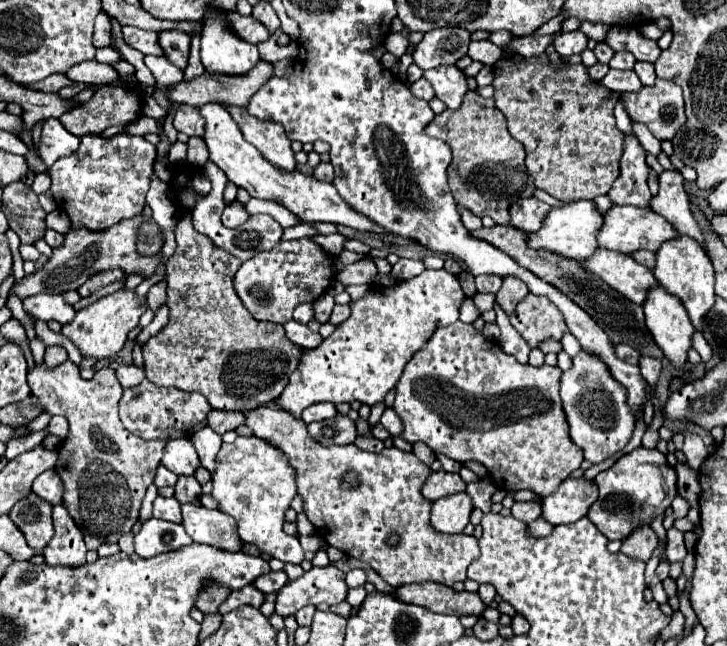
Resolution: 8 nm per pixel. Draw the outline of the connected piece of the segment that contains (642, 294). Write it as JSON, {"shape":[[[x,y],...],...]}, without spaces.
{"shape":[[[596,248],[596,254],[580,264],[588,268],[594,278],[600,278],[604,284],[612,286],[616,292],[624,294],[636,304],[642,304],[646,300],[648,288],[656,284],[652,270],[634,262],[628,254]]]}

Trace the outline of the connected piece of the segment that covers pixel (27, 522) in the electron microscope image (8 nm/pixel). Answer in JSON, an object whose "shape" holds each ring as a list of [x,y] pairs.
{"shape":[[[30,494],[26,500],[20,500],[12,510],[10,518],[20,528],[20,532],[26,536],[28,546],[42,554],[44,546],[52,540],[54,526],[52,526],[52,506],[44,500],[40,500],[36,494]]]}

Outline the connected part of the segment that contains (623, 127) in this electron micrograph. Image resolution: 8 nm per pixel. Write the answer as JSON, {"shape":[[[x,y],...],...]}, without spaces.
{"shape":[[[619,98],[615,108],[614,117],[616,119],[617,128],[625,134],[634,134],[632,131],[631,121],[625,111],[624,102]]]}

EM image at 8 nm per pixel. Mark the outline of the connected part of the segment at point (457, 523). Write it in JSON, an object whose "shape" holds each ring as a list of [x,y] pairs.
{"shape":[[[466,492],[440,498],[432,504],[432,528],[442,534],[460,534],[470,522],[472,508],[472,498]]]}

